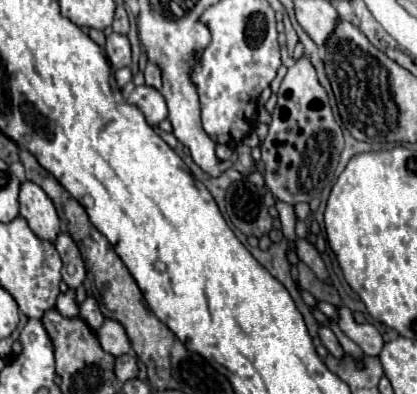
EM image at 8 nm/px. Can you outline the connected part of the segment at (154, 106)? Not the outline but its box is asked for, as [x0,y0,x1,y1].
[127,86,167,126]

